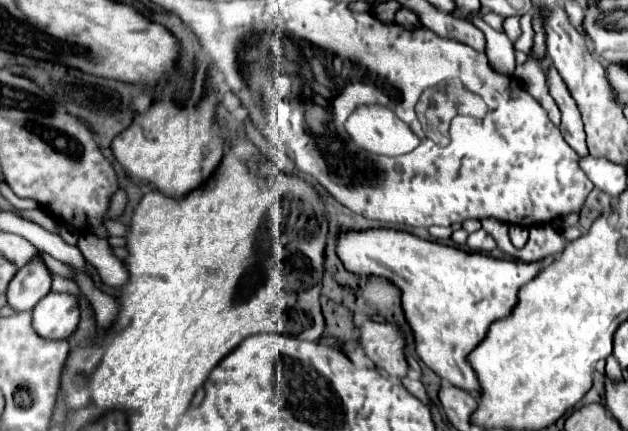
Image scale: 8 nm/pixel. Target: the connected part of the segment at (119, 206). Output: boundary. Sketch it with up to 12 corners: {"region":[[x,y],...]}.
{"region":[[126,190],[112,196],[108,216],[118,218],[128,204]]}

